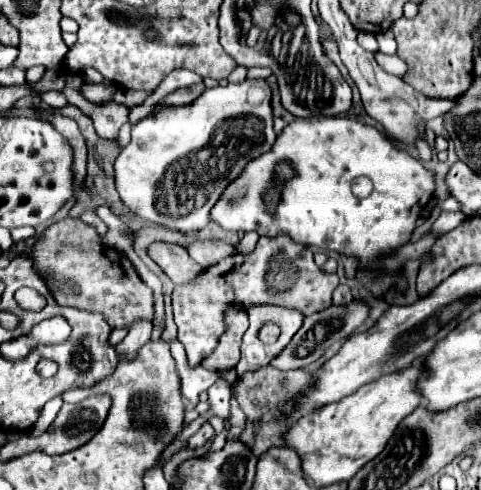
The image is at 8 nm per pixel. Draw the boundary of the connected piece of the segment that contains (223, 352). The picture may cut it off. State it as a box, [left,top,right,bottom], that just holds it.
[201,314,249,372]

